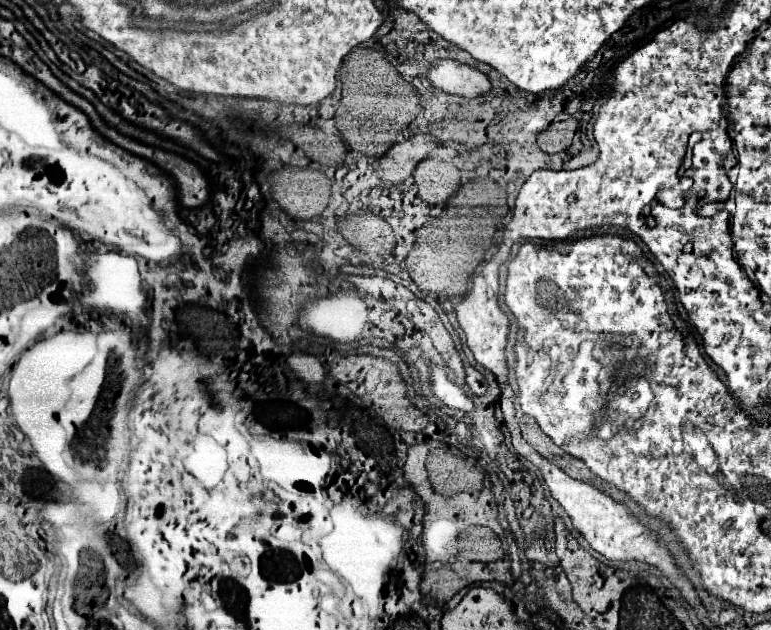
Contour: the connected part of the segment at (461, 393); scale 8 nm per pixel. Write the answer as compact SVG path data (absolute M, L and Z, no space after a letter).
M435 365L433 381L431 381L431 391L433 391L433 395L437 395L437 397L439 397L445 405L449 405L449 407L455 407L455 409L461 409L461 411L471 411L471 409L473 409L471 397L467 395L465 389L457 387L455 383L451 383L451 381L447 379L445 367Z

